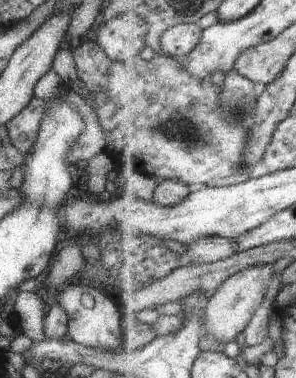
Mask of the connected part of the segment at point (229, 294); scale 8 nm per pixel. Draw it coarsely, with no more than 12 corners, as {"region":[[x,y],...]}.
{"region":[[273,263],[230,276],[207,301],[207,334],[226,344],[267,296]]}

